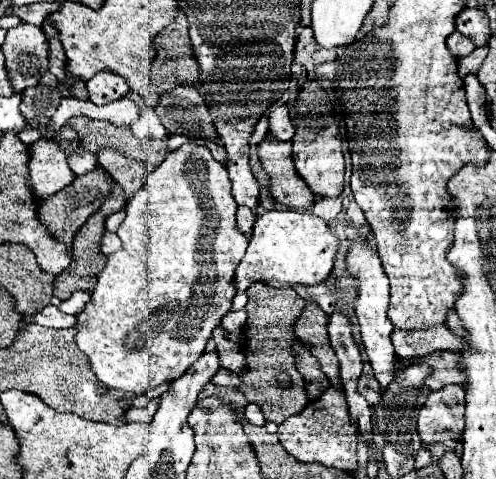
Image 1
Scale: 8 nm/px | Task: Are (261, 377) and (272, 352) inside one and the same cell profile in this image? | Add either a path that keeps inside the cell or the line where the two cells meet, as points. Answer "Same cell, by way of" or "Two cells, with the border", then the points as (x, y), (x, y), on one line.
Same cell, by way of (262, 369), (271, 361), (275, 354)

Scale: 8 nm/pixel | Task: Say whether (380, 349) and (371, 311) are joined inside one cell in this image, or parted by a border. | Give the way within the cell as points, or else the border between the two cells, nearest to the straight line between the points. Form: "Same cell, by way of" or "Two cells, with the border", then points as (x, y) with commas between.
Same cell, by way of (375, 337)

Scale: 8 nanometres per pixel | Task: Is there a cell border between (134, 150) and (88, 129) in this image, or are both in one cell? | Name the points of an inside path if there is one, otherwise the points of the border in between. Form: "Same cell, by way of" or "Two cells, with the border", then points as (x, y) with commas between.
Same cell, by way of (110, 142)

